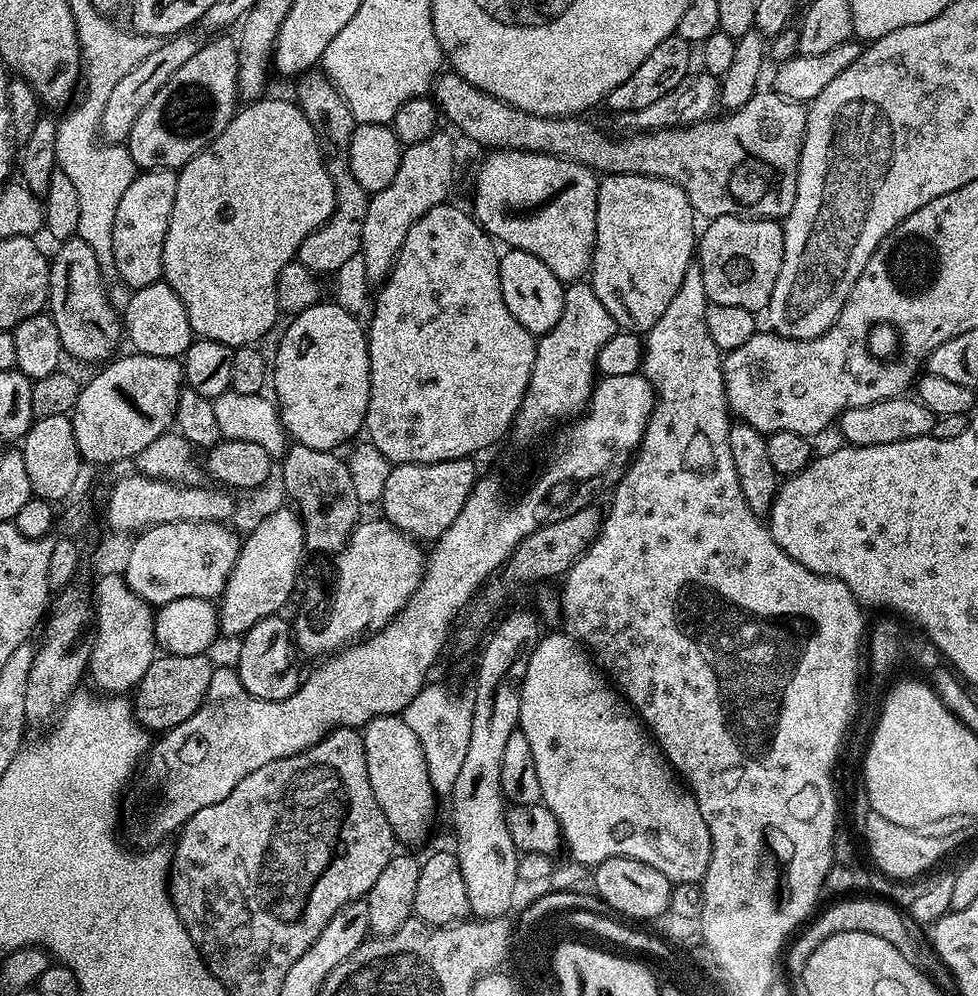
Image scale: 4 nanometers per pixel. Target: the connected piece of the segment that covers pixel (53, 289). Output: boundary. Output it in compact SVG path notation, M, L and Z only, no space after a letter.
M79 238L63 241L56 253L51 253L48 266L48 302L54 326L58 326L65 353L76 360L99 365L104 355L122 340L122 316L108 302L108 290L94 258L94 250Z

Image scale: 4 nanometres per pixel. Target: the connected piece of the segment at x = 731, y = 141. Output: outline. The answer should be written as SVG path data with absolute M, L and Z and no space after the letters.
M441 71L434 85L434 100L439 111L456 124L464 136L469 136L476 144L485 144L485 149L520 148L524 152L541 152L547 156L563 156L582 166L591 168L604 176L658 176L678 185L686 194L693 213L700 218L718 216L742 216L780 220L787 217L794 206L796 179L800 165L800 151L806 134L808 109L801 101L787 100L775 90L757 90L745 105L736 111L724 114L721 120L705 118L698 124L686 124L682 128L657 128L654 132L633 131L632 136L619 140L599 132L584 118L575 116L539 116L530 114L518 106L494 98L466 82L456 72Z

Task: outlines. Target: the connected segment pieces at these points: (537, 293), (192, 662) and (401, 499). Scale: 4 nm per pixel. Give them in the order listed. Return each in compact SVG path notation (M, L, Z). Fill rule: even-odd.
M517 248L505 253L500 256L502 298L510 314L514 314L514 318L518 318L518 322L522 322L528 332L539 338L556 325L558 318L562 318L565 285L553 274L550 266L546 266L546 262L534 254L526 254Z
M157 655L150 670L146 670L146 674L134 689L134 712L143 728L163 734L168 729L186 722L186 718L190 718L190 714L194 714L198 706L202 706L206 690L210 690L210 678L214 667L213 661L210 662L208 659L207 655Z
M472 458L447 460L437 464L397 464L389 470L385 492L379 503L384 506L383 519L417 542L435 542L450 522L458 518L470 490L476 484L477 461Z

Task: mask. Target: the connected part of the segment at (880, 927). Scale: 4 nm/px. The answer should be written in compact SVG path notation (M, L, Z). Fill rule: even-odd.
M852 894L847 898L836 898L833 899L836 901L829 908L822 909L823 907L821 907L815 913L811 923L791 941L786 952L786 958L796 958L796 960L786 960L787 970L796 972L796 974L803 973L804 964L810 958L810 954L814 954L814 950L818 950L818 946L822 946L822 942L833 936L835 932L878 934L878 938L886 938L886 942L890 942L890 946L894 946L894 950L901 952L907 960L915 961L917 959L916 944L912 941L912 932L908 929L903 914L894 905L887 904L884 900L875 900L874 897L868 895Z

